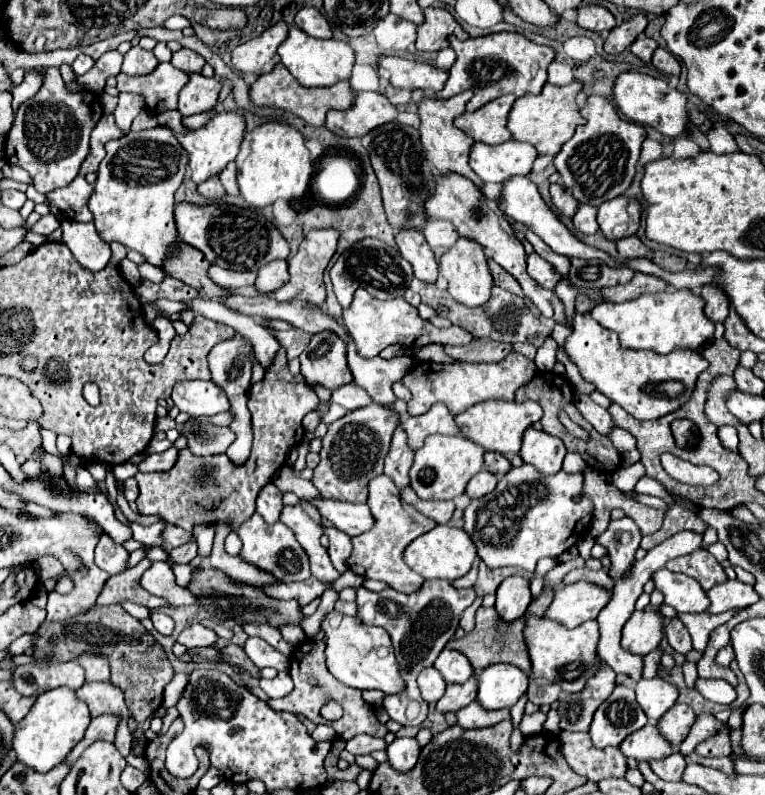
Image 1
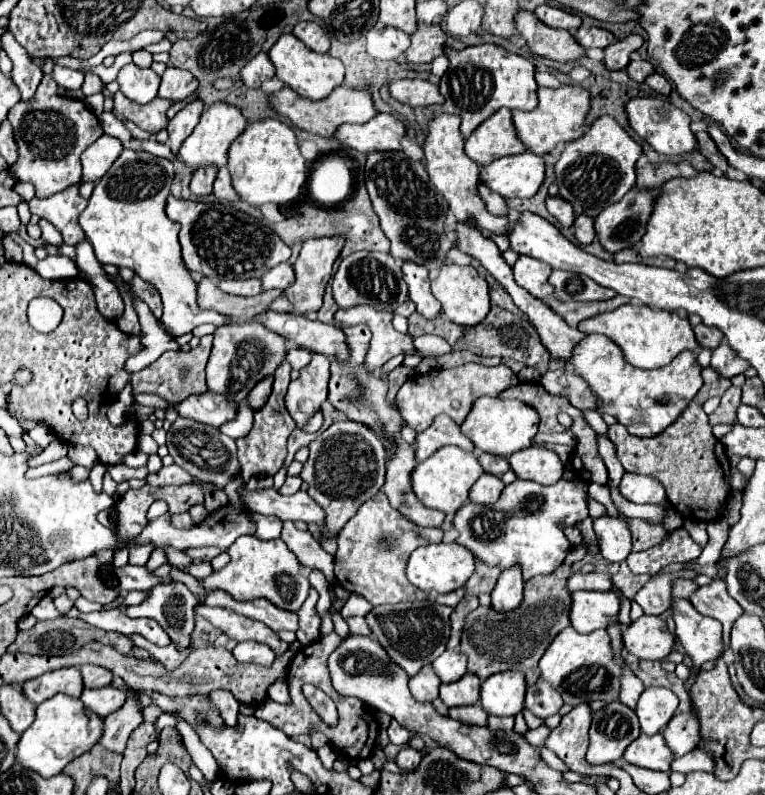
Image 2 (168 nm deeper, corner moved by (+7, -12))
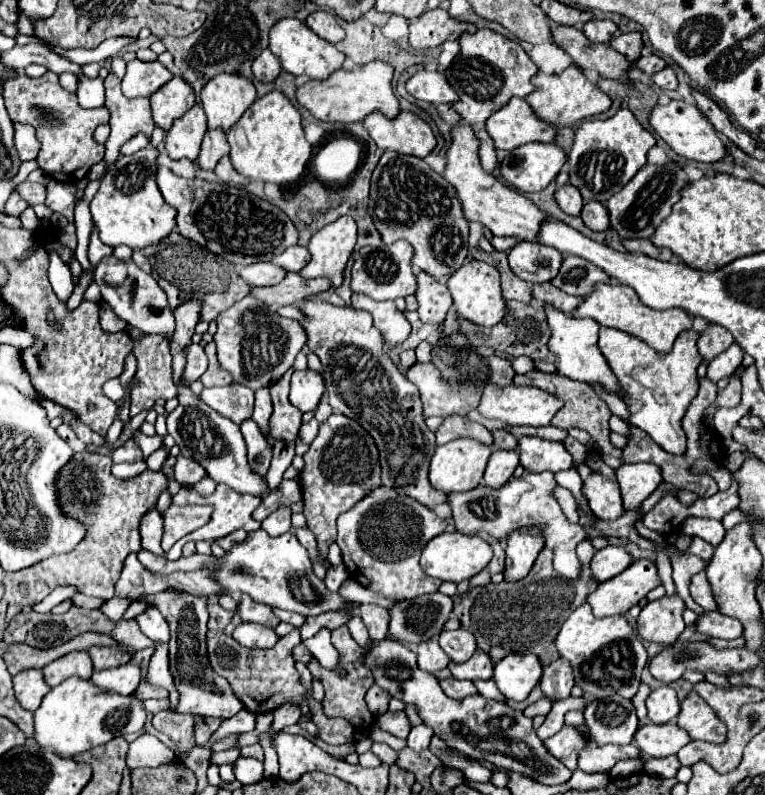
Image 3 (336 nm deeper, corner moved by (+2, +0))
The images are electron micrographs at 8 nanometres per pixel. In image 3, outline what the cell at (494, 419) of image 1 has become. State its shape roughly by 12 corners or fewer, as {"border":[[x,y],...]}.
{"border":[[488,385],[478,411],[510,425],[550,425],[562,399]]}

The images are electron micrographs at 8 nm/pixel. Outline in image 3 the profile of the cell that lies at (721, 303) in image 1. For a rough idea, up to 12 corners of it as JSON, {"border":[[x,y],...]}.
{"border":[[710,325],[698,339],[704,363],[726,351],[734,337]]}

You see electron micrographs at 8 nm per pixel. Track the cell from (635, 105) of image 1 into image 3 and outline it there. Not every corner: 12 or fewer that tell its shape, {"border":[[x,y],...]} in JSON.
{"border":[[682,101],[656,105],[654,131],[674,153],[724,161],[726,143],[700,109]]}

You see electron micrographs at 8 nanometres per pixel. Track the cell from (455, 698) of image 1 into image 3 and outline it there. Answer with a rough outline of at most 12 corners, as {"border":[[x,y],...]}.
{"border":[[482,649],[466,663],[450,663],[458,679],[490,679],[494,663]]}

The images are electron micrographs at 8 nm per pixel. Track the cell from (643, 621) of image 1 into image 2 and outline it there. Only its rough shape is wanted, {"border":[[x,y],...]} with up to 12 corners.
{"border":[[643,615],[621,635],[639,657],[663,659],[675,645],[661,617]]}

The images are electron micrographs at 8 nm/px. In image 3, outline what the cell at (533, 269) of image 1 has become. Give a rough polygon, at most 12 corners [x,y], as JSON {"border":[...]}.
{"border":[[520,241],[508,253],[512,273],[530,283],[552,281],[562,253]]}

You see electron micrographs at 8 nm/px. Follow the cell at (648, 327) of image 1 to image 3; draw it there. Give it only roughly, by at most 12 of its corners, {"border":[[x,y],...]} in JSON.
{"border":[[596,283],[574,309],[668,353],[692,327],[680,309],[654,311],[628,285]]}

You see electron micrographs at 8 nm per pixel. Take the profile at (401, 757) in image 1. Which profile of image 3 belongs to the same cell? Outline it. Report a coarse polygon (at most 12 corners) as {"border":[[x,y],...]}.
{"border":[[416,725],[408,735],[408,747],[420,753],[428,749],[432,729]]}

